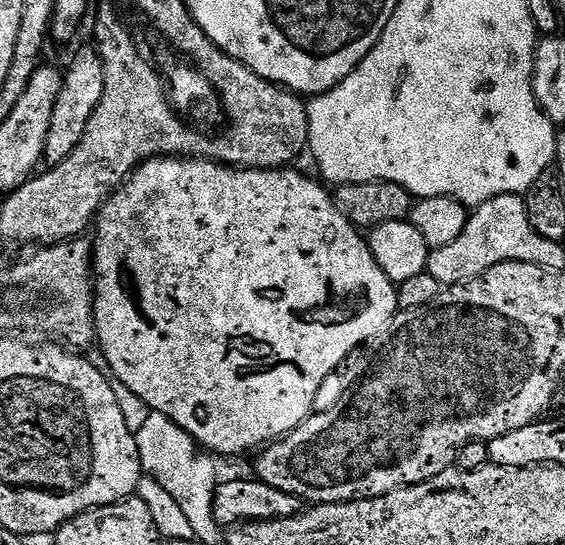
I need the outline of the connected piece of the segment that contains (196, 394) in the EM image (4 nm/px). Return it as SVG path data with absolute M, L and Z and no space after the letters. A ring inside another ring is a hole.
M157 156L154 160L145 160L143 164L130 175L130 179L111 195L110 199L103 204L96 217L96 227L93 229L92 240L92 267L94 270L94 335L97 347L102 347L102 356L106 359L105 367L112 373L113 379L119 385L123 384L132 395L138 400L143 400L147 404L150 412L164 414L176 426L183 430L194 439L207 453L222 456L242 456L245 452L253 453L267 444L274 443L284 436L289 436L296 426L300 426L315 411L314 399L318 396L318 391L322 388L322 383L361 346L365 340L381 337L390 327L391 320L394 319L399 311L398 289L380 270L376 258L372 258L372 250L367 237L359 229L355 228L353 222L342 213L334 204L334 197L328 191L325 183L313 180L310 176L305 176L302 172L293 172L293 167L285 168L231 168L229 164L218 164L215 160L191 160L180 156Z

